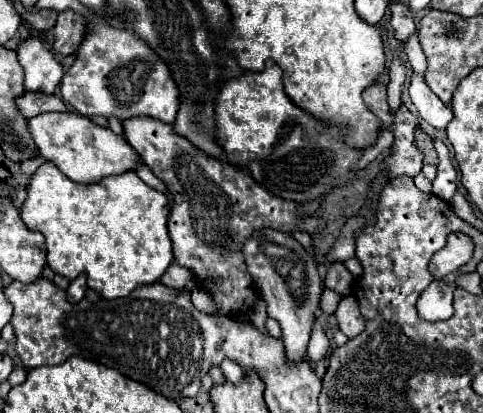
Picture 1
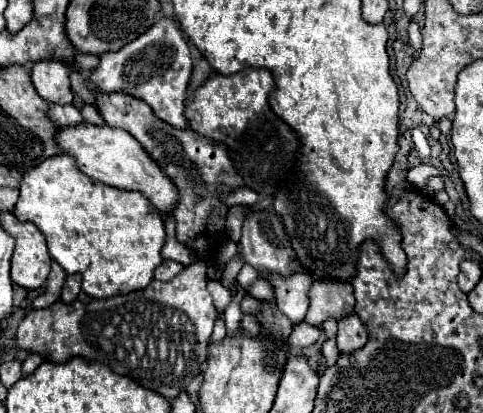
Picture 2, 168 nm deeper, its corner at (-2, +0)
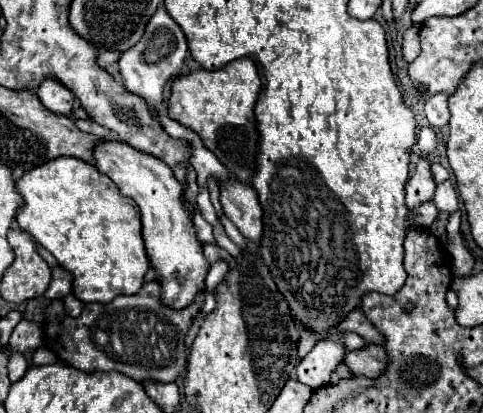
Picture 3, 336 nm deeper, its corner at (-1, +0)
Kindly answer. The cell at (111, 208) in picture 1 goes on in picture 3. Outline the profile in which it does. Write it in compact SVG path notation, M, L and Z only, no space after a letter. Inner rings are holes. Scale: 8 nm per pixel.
M58 157L50 163L34 167L24 173L16 191L22 195L24 205L16 213L20 229L30 233L44 249L48 249L56 261L74 275L74 295L84 303L110 303L118 295L134 295L144 283L144 275L150 269L150 259L142 239L142 221L132 199L120 195L114 181L98 173L94 165L74 159Z

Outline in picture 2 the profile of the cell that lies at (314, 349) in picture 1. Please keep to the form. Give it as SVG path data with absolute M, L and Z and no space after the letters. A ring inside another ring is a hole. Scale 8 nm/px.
M275 273L267 275L267 281L275 289L277 307L291 319L291 321L303 321L309 309L309 297L307 291L311 287L311 277L303 273L293 273L289 277Z

